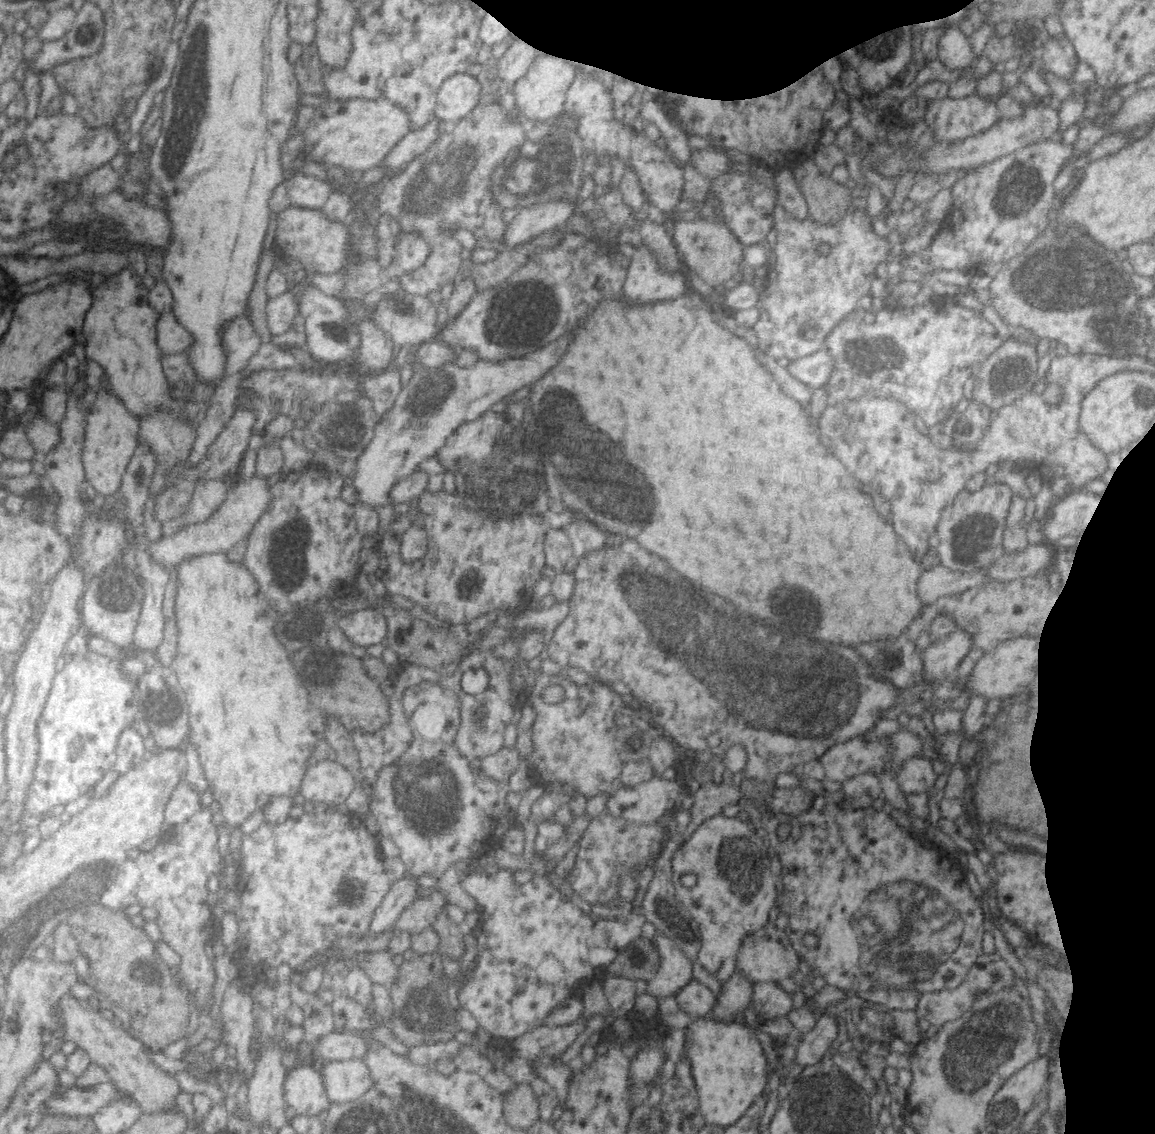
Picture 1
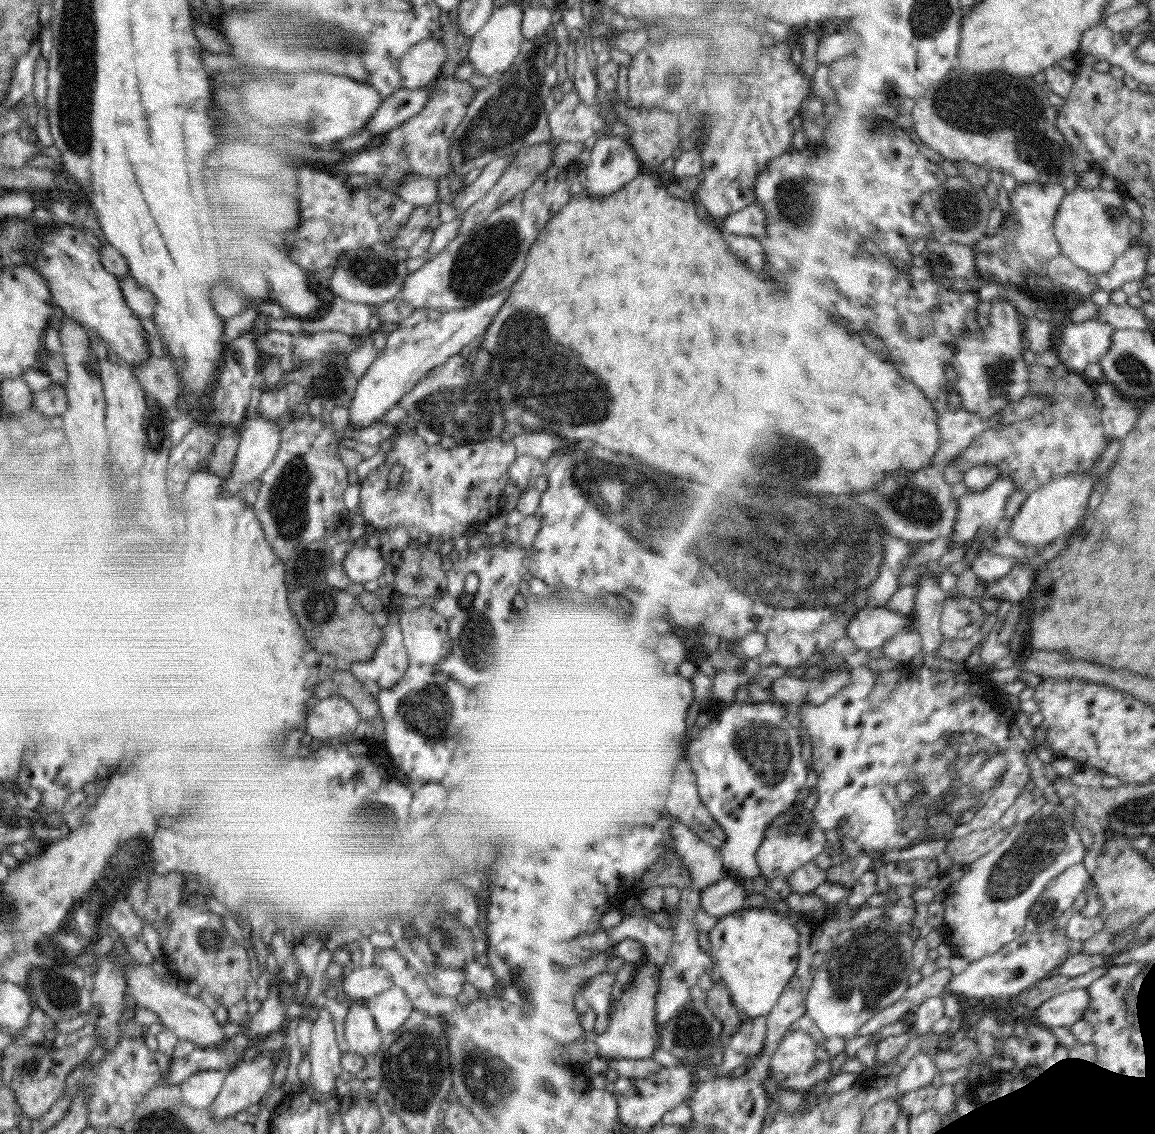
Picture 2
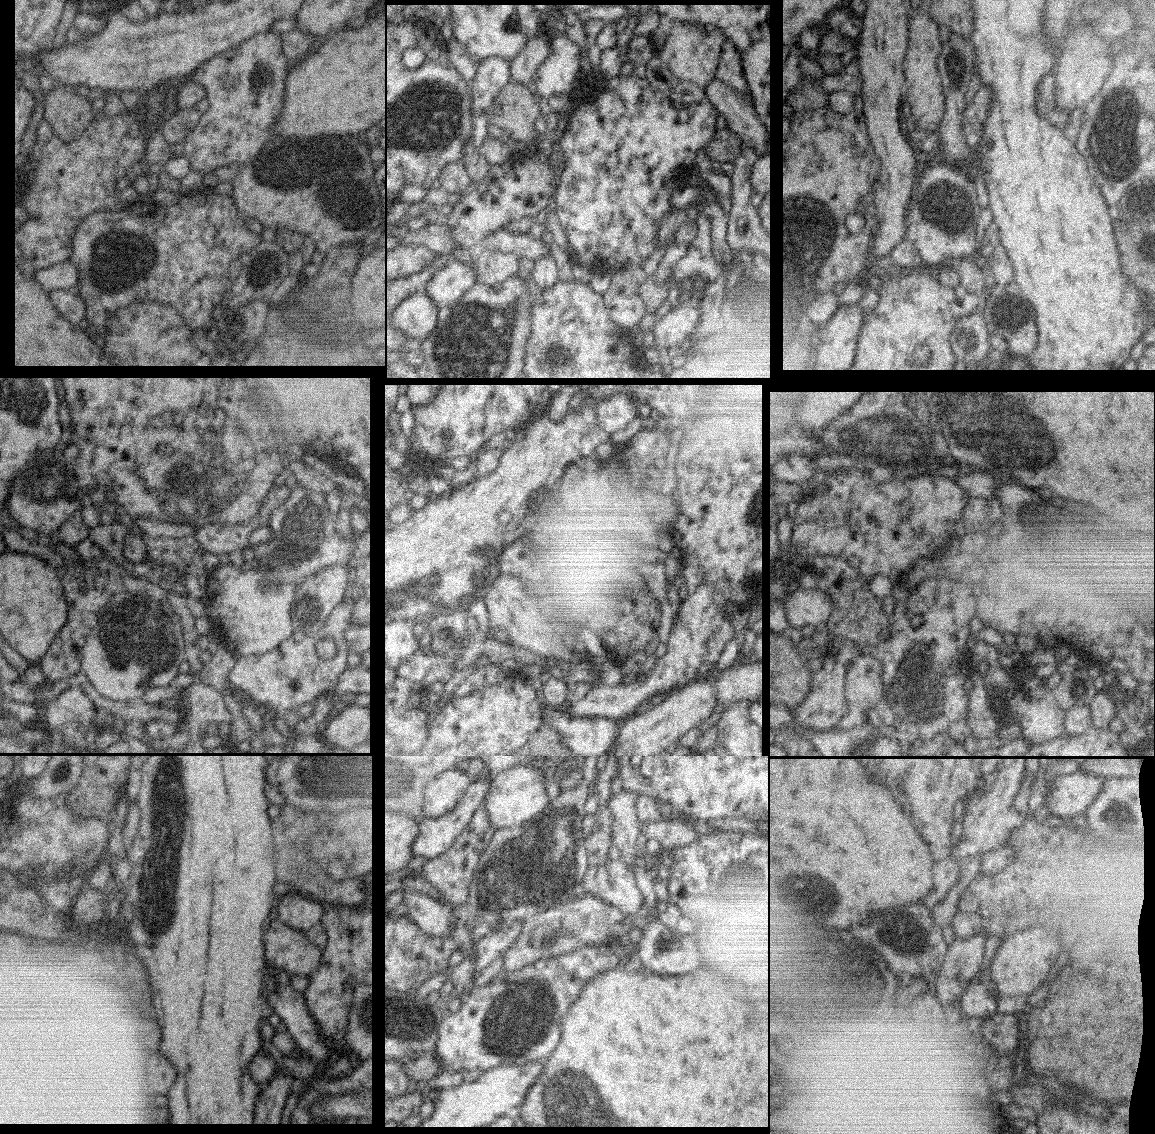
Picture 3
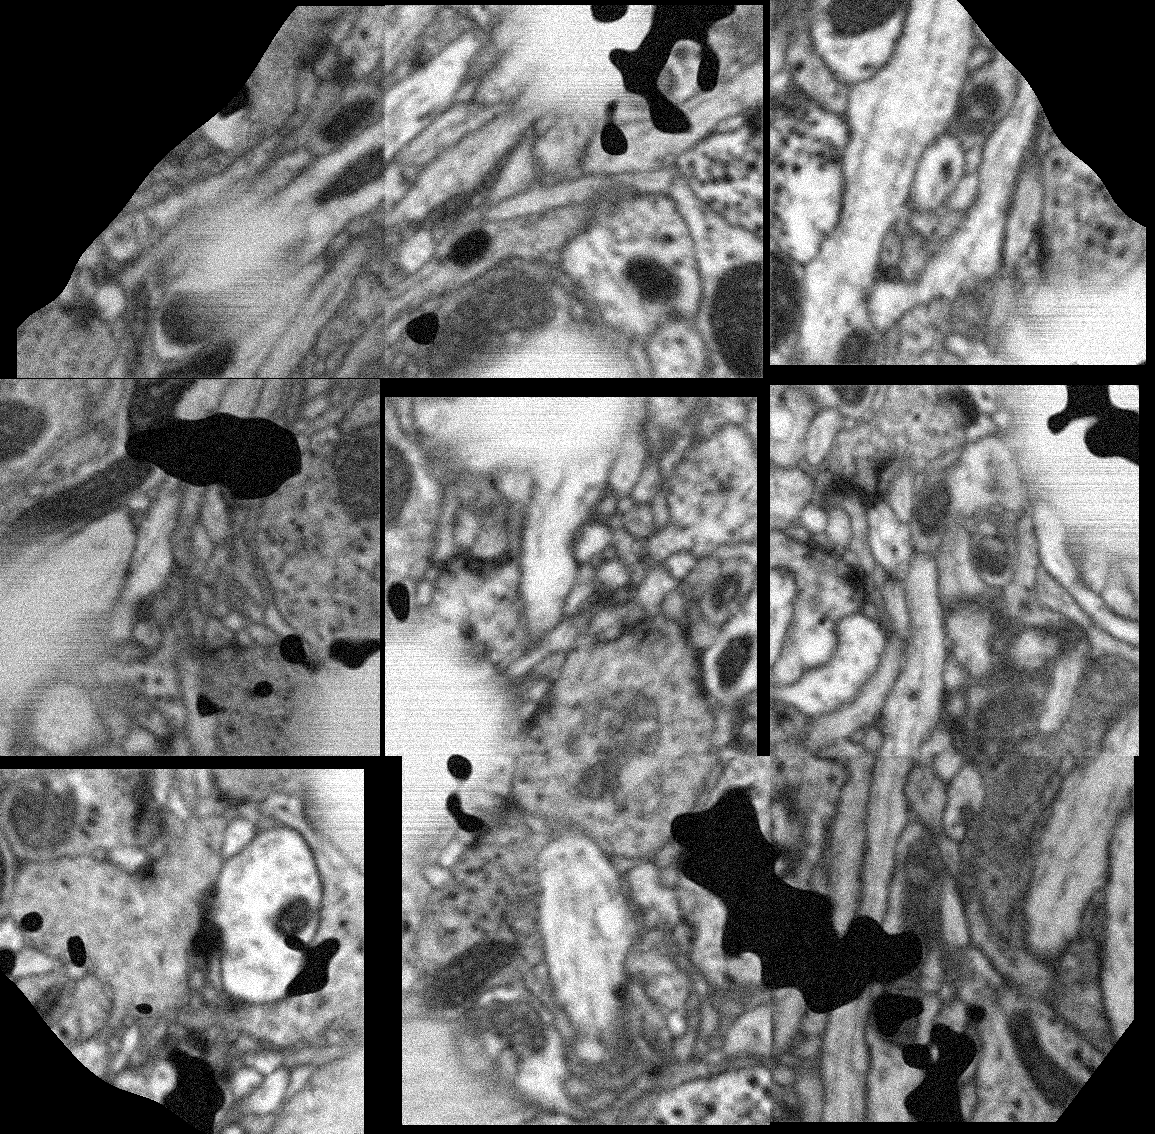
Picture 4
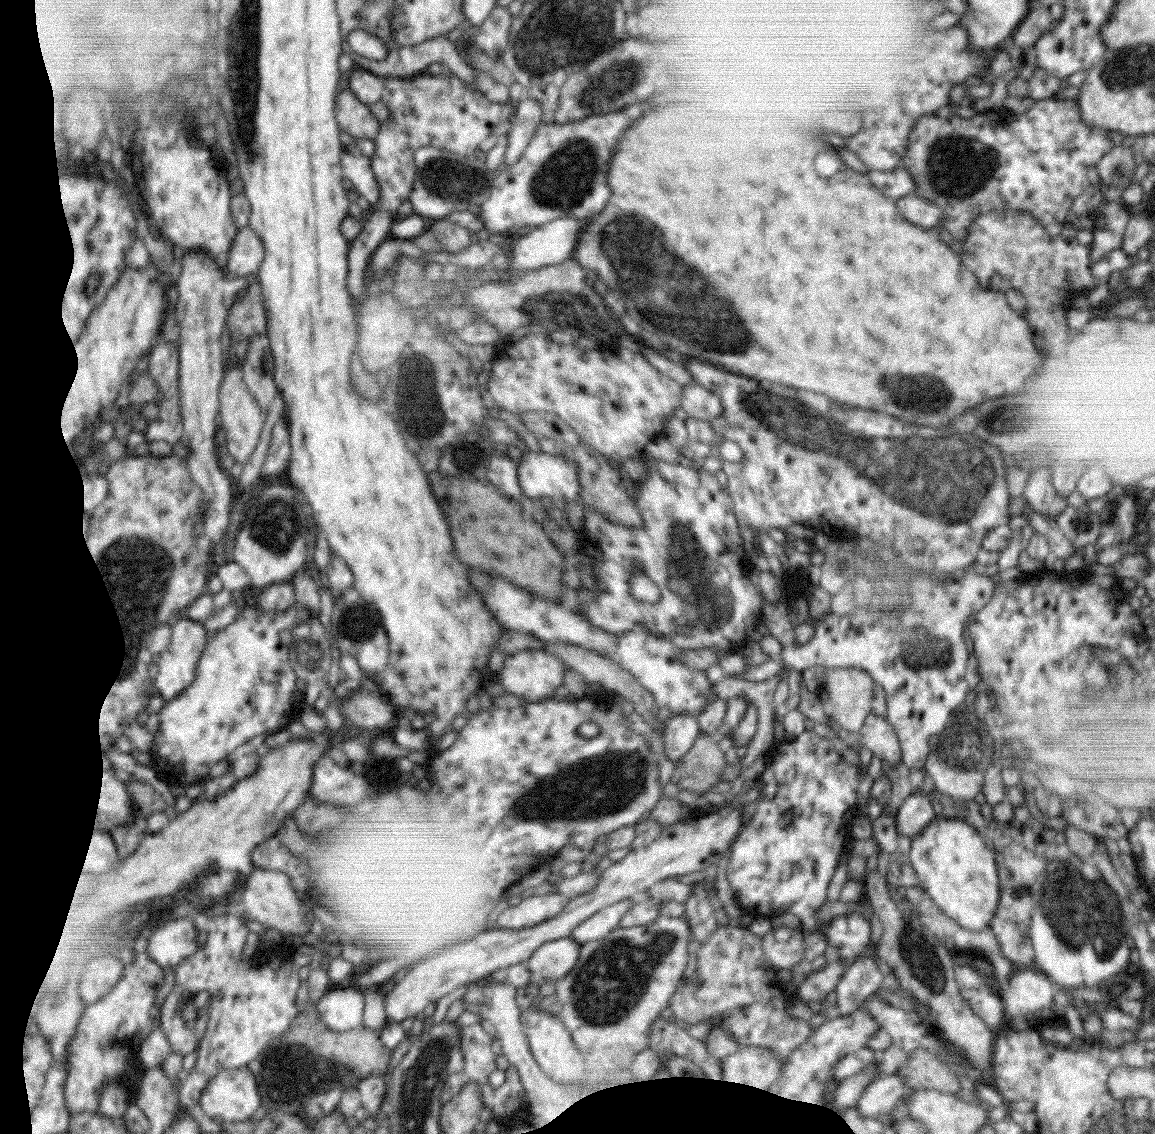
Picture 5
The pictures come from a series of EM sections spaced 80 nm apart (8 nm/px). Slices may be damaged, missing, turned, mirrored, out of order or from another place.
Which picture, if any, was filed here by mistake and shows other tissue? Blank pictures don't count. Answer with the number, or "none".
4

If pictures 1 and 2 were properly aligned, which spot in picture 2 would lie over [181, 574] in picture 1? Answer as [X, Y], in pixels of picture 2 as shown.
[195, 531]

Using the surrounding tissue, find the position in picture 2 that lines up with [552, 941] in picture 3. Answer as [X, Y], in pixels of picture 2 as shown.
[516, 184]

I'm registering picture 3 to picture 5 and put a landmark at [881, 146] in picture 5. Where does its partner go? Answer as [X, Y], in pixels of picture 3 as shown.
[44, 241]

